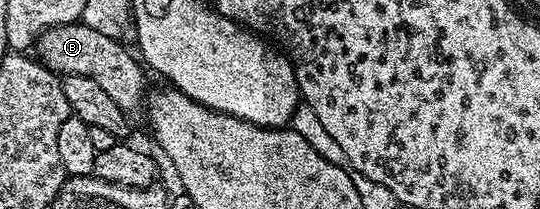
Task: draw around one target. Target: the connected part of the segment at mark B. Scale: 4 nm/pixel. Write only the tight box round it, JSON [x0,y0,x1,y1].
[37,21,147,113]

